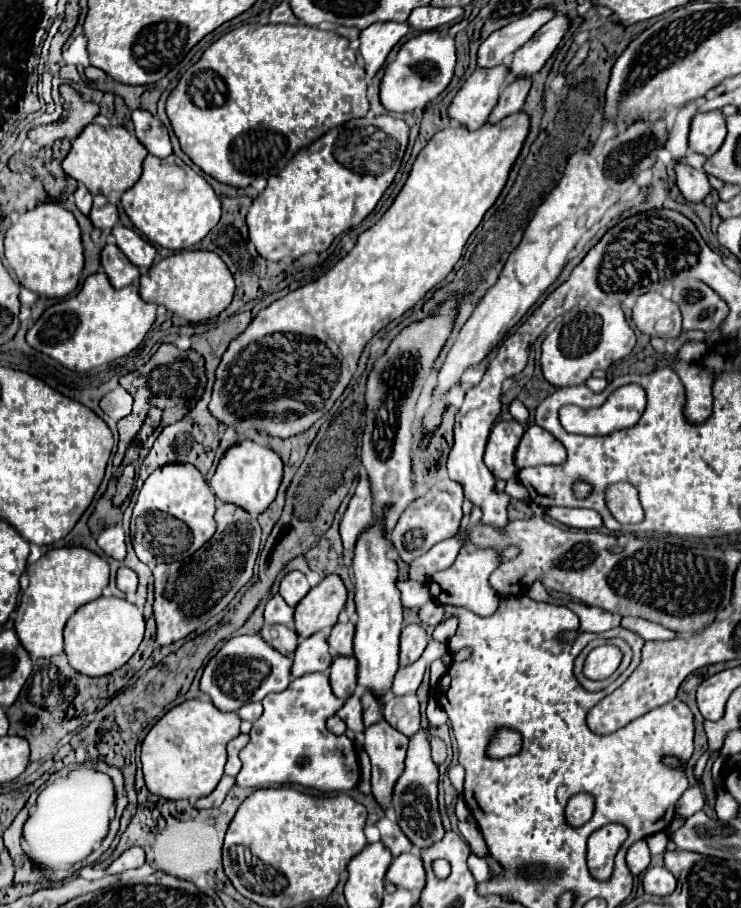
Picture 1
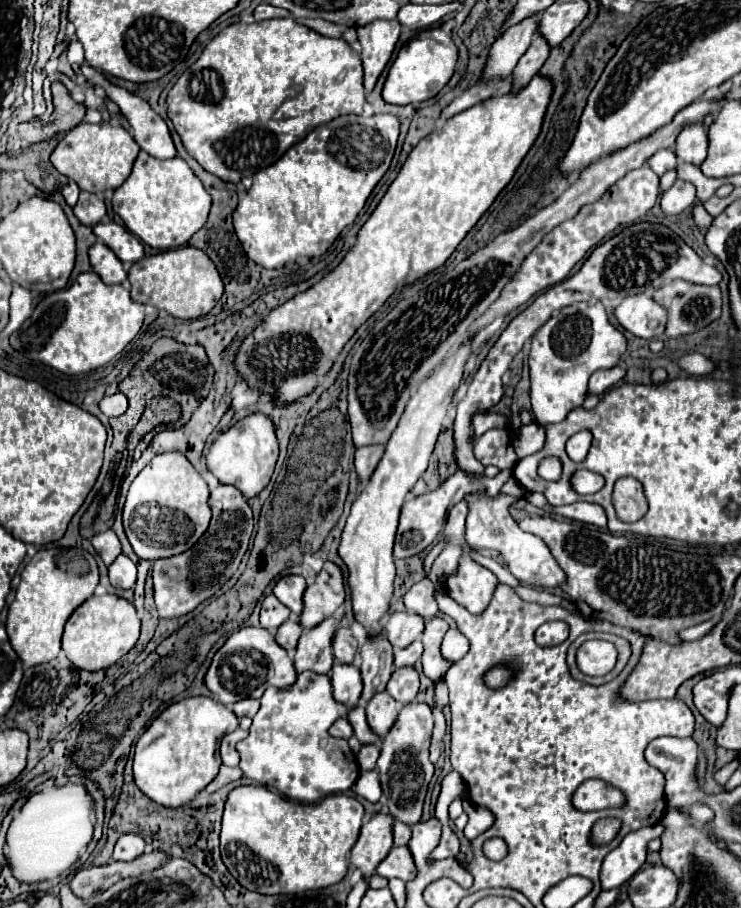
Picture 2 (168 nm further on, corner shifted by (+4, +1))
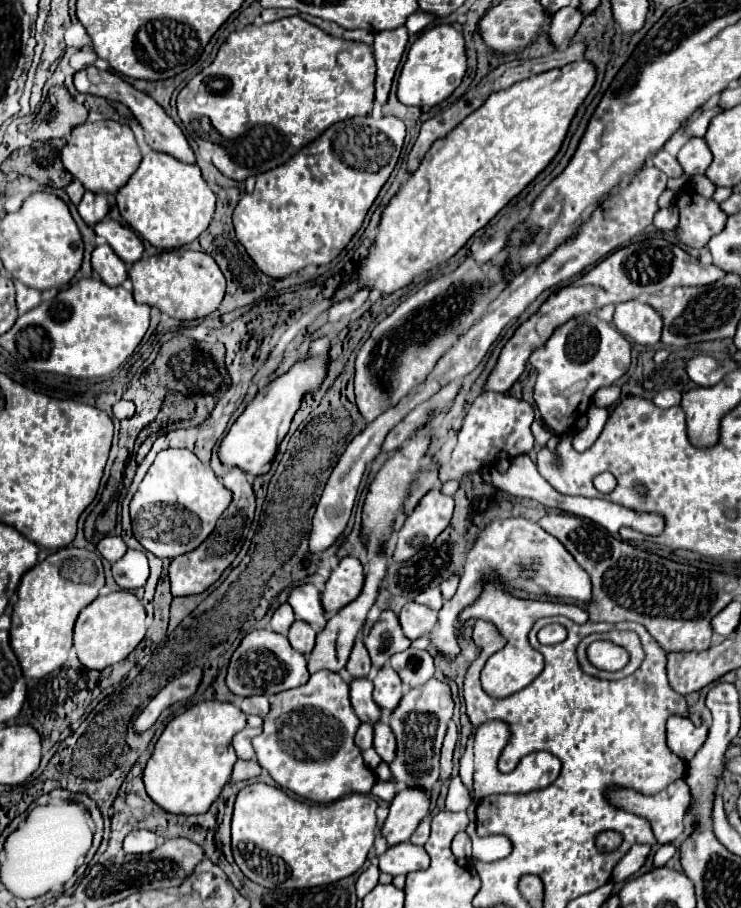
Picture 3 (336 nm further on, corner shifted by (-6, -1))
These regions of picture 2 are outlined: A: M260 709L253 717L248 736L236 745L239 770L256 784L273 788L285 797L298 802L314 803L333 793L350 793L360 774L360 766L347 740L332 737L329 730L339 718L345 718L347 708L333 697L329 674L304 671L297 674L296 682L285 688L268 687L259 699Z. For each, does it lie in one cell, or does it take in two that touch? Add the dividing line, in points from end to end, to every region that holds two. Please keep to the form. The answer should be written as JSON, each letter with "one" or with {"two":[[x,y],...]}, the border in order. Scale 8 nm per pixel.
{"A":"one"}

